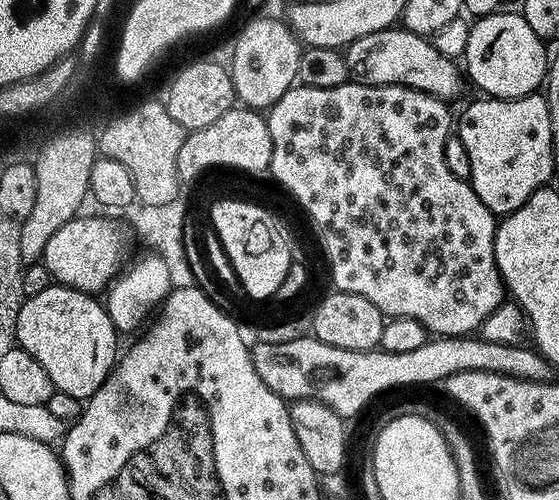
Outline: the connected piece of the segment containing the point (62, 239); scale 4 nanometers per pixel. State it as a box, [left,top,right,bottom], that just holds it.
[42,217,124,293]

